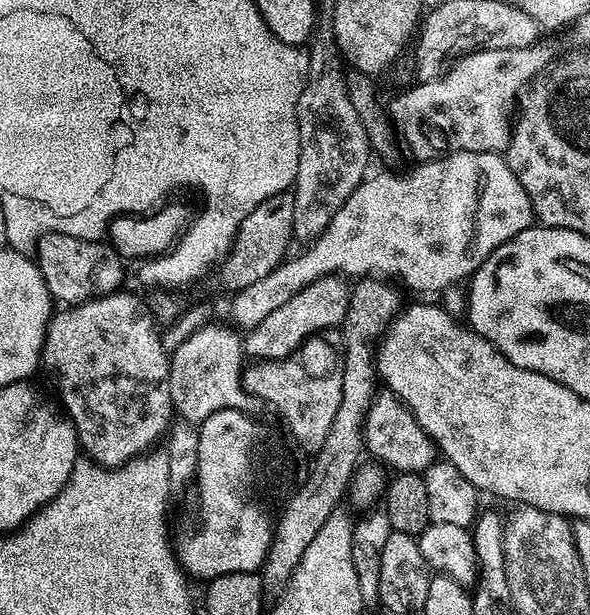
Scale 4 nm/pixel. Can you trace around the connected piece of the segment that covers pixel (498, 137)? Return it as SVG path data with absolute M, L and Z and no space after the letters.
M538 41L534 45L530 45L526 49L486 49L485 51L474 51L471 55L465 55L463 59L457 59L445 70L442 77L431 79L425 83L417 82L416 87L412 87L409 91L404 91L401 95L396 95L392 99L392 104L387 104L386 110L389 120L399 138L402 140L403 146L412 150L413 160L427 161L433 157L443 157L453 151L495 151L497 153L507 152L508 142L512 139L512 124L514 116L518 110L521 95L528 90L533 79L543 75L553 62L554 54L550 48L544 44L544 41Z

